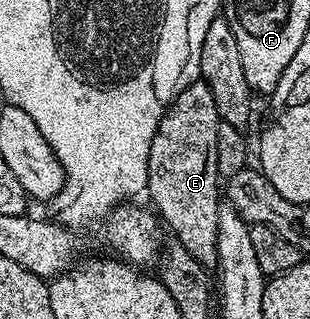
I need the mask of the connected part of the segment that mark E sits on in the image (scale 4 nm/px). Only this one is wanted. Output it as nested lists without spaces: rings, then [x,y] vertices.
[[[202,80],[191,82],[186,88],[182,88],[182,92],[178,92],[178,96],[168,107],[167,112],[162,116],[162,120],[158,124],[158,132],[154,132],[154,144],[150,144],[150,164],[148,165],[148,188],[147,197],[152,197],[151,205],[154,207],[155,213],[158,215],[161,223],[165,227],[168,226],[173,230],[175,241],[182,244],[182,248],[186,248],[186,252],[190,252],[190,256],[194,256],[194,260],[198,260],[206,268],[212,268],[217,265],[218,256],[218,216],[222,205],[222,179],[218,172],[218,124],[221,122],[220,113],[214,104],[214,95],[210,93],[210,88]]]

